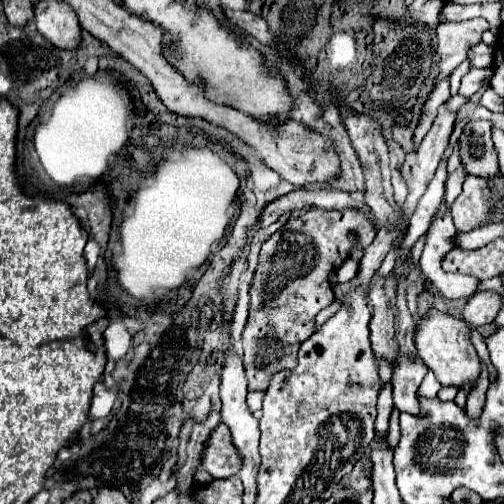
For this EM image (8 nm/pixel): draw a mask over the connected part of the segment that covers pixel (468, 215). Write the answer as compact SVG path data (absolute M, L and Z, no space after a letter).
M468 176L462 194L452 204L452 216L458 230L468 232L476 228L490 212L488 182L480 176Z

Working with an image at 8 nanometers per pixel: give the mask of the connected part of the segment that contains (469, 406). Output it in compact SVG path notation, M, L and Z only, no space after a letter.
M482 361L481 364L482 364L482 372L480 373L480 376L476 381L476 386L468 394L465 406L466 414L471 419L479 418L482 412L482 408L484 406L486 392L489 387L487 366Z

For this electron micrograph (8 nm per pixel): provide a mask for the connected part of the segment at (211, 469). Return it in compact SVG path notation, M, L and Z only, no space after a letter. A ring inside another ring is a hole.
M220 424L212 432L202 456L202 468L212 478L222 478L222 480L234 476L240 470L240 456L236 452L236 446L232 444L226 424Z

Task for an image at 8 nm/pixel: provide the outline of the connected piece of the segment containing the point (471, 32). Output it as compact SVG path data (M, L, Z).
M472 18L466 22L458 22L458 24L440 24L438 26L438 54L440 54L440 76L438 80L442 80L444 76L450 76L452 70L464 62L468 58L468 48L476 42L482 42L482 34L488 30L488 22L484 18Z

